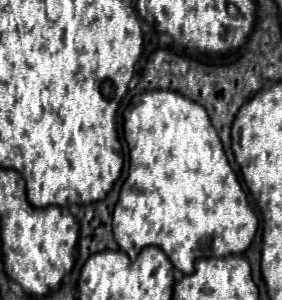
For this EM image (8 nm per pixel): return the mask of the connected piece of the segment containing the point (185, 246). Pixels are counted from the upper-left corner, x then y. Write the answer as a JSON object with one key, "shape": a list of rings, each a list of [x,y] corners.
{"shape":[[[154,89],[134,97],[123,117],[124,139],[130,149],[130,169],[128,179],[122,185],[112,221],[114,239],[120,249],[126,251],[128,257],[136,259],[140,249],[156,245],[184,275],[192,273],[194,261],[200,257],[226,257],[244,253],[256,234],[259,218],[252,211],[246,193],[242,191],[236,173],[226,159],[220,137],[210,123],[206,109],[176,91]]]}

